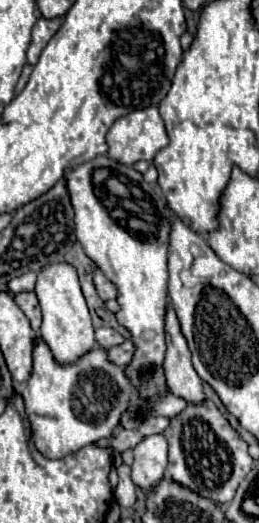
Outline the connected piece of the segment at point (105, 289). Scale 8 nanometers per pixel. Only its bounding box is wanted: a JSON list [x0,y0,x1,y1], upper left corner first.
[94,269,116,301]

